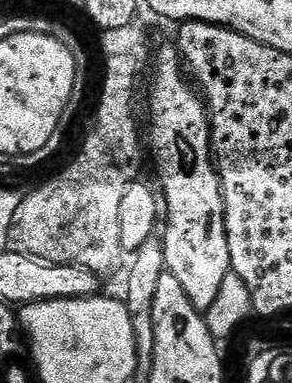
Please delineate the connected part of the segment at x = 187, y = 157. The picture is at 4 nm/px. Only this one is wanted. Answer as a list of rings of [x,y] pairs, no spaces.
[[[174,45],[160,48],[158,56],[154,59],[154,76],[150,79],[150,143],[154,146],[154,163],[158,166],[158,179],[162,182],[160,195],[164,200],[164,227],[166,223],[166,232],[161,232],[160,238],[164,245],[166,270],[172,277],[176,277],[176,281],[180,281],[180,285],[184,285],[184,293],[188,293],[188,301],[192,301],[192,305],[196,305],[198,311],[205,313],[209,311],[212,301],[216,301],[216,297],[220,293],[220,285],[224,285],[224,277],[232,274],[230,270],[230,254],[228,253],[226,218],[224,217],[224,197],[222,196],[222,183],[218,179],[218,169],[212,154],[210,112],[207,111],[206,104],[201,94],[196,90],[195,84],[188,78],[187,72],[184,70],[182,56],[178,54],[178,48]]]

